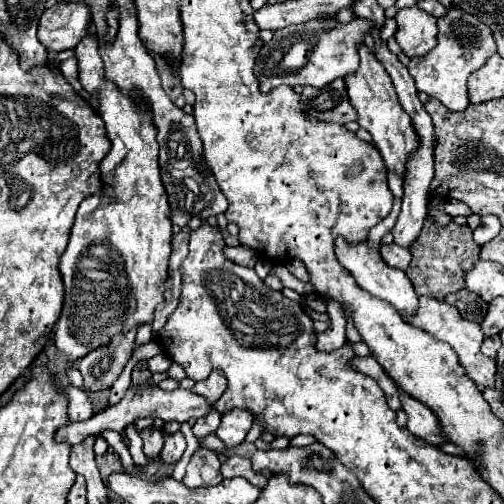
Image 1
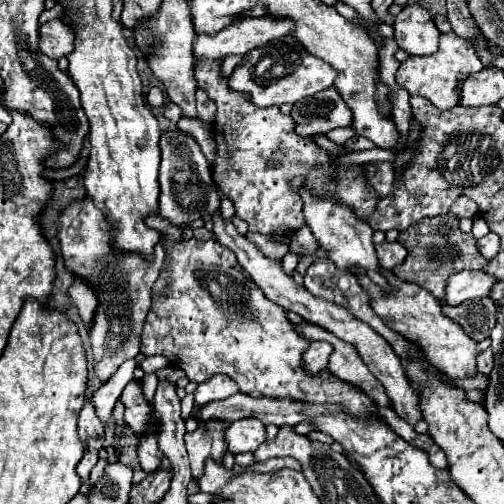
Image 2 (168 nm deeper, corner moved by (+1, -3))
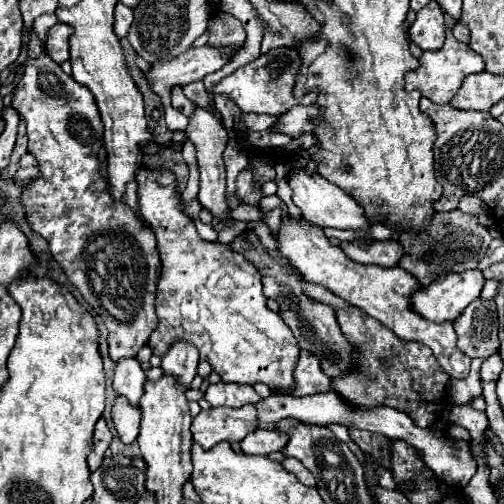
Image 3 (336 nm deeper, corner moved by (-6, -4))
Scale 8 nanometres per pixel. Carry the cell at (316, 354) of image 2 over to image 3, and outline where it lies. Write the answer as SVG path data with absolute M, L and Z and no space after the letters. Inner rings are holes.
M300 351L300 359L296 363L296 389L292 395L314 395L332 391L332 377L320 371L320 359L310 351Z

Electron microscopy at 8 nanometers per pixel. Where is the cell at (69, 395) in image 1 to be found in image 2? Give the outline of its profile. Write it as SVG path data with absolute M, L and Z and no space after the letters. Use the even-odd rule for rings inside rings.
M89 402L85 404L79 416L79 436L81 442L85 444L85 456L77 466L77 474L81 476L81 480L87 480L91 468L97 464L97 452L103 448L103 438L105 438L105 428L97 418L93 404Z

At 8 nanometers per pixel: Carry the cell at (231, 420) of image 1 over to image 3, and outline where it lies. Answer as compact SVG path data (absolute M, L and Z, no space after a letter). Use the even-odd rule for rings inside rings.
M256 429L252 435L246 435L240 441L240 447L246 455L268 455L280 451L288 441L288 435L276 429Z

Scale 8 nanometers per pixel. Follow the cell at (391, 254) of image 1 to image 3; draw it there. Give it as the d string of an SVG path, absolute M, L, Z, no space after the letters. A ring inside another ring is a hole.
M396 239L388 241L374 241L370 245L356 245L356 243L340 243L344 253L358 261L358 263L372 263L380 267L394 267L404 255L404 249L400 249L400 243Z

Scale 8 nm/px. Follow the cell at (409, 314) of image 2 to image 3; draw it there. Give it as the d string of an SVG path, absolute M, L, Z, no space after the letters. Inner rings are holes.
M288 219L282 223L278 231L278 249L280 253L304 275L306 281L320 283L326 289L330 289L334 295L346 299L354 307L360 307L364 313L392 329L400 339L404 341L416 341L424 343L432 349L436 355L440 367L456 379L464 379L470 371L470 359L456 347L456 333L452 323L432 323L420 317L412 309L410 297L416 291L422 291L422 285L416 277L408 275L402 267L376 267L376 265L362 265L344 255L340 247L334 247L322 233L320 227L312 227L306 221L296 223L294 219Z

